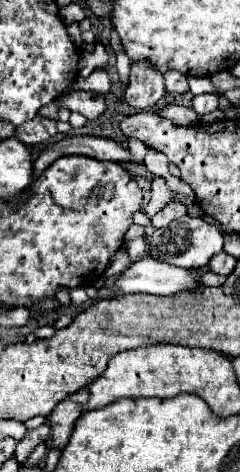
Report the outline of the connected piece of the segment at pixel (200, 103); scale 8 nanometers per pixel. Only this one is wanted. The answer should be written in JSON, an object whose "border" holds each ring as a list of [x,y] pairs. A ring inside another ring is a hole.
{"border":[[[203,93],[203,95],[195,95],[193,97],[193,109],[203,115],[209,111],[217,109],[217,101],[219,101],[219,93]]]}

